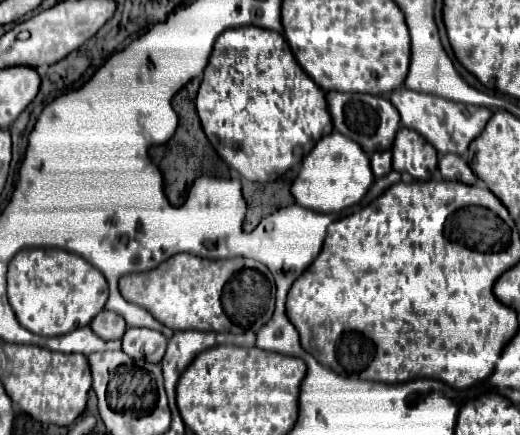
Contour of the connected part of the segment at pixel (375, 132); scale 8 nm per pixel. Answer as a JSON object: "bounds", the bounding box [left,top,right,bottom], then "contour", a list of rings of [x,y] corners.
{"bounds":[329,92,399,154],"contour":[[[329,92],[329,112],[333,112],[333,128],[343,136],[349,136],[367,154],[377,150],[389,150],[399,130],[399,112],[385,96],[369,96],[357,92]]]}

